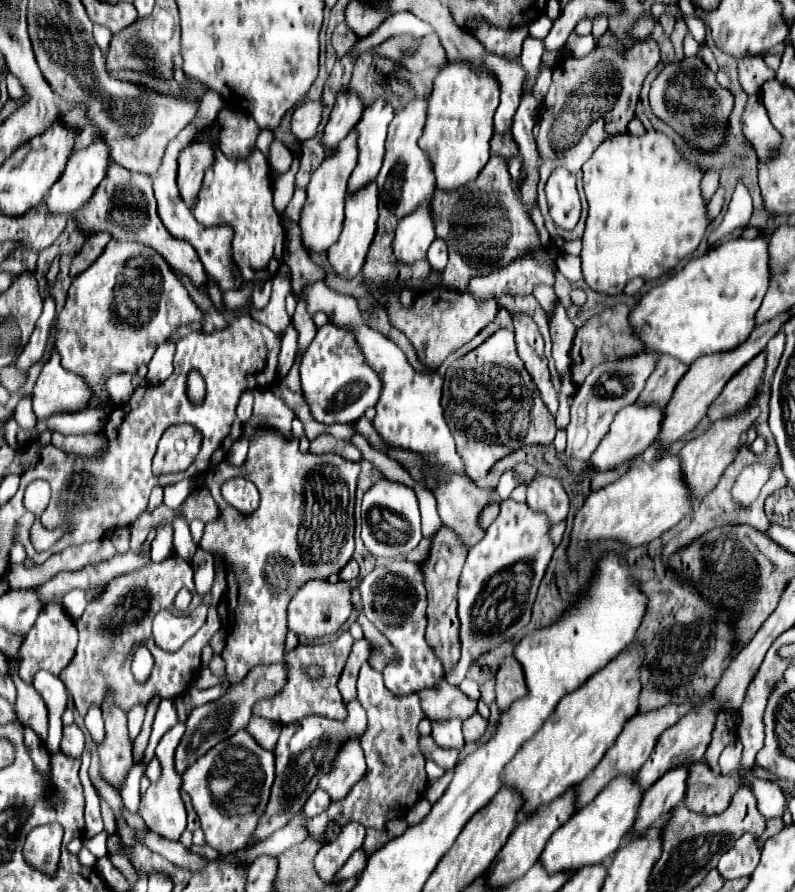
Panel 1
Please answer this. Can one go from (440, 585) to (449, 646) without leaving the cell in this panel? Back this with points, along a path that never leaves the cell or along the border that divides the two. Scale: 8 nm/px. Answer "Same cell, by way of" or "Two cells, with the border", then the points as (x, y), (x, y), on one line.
Same cell, by way of (443, 620)

